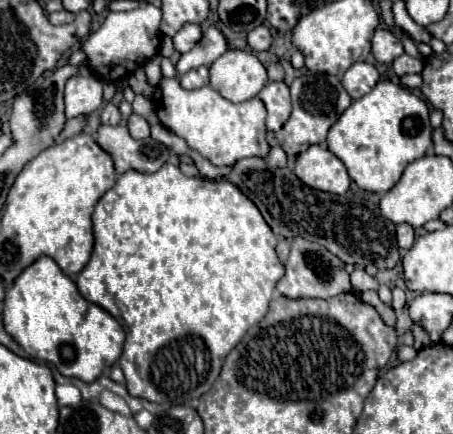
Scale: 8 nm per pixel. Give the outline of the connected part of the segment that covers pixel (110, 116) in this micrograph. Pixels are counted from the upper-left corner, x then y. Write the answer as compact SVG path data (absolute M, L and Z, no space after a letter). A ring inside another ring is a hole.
M106 103L106 107L100 111L100 121L106 125L118 125L120 123L120 111L114 103Z

